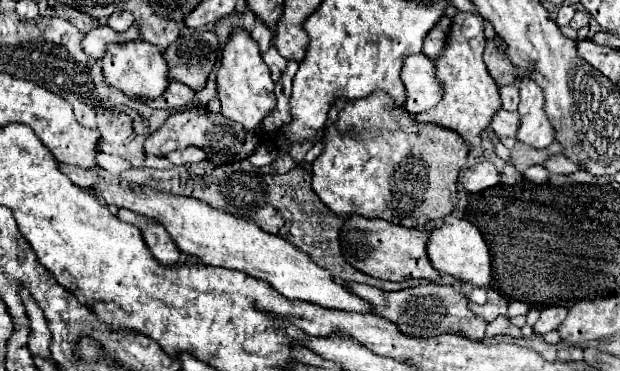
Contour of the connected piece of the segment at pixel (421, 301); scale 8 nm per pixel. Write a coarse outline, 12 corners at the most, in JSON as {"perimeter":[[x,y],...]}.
{"perimeter":[[348,286],[404,334],[484,338],[486,322],[452,286],[400,292]]}

